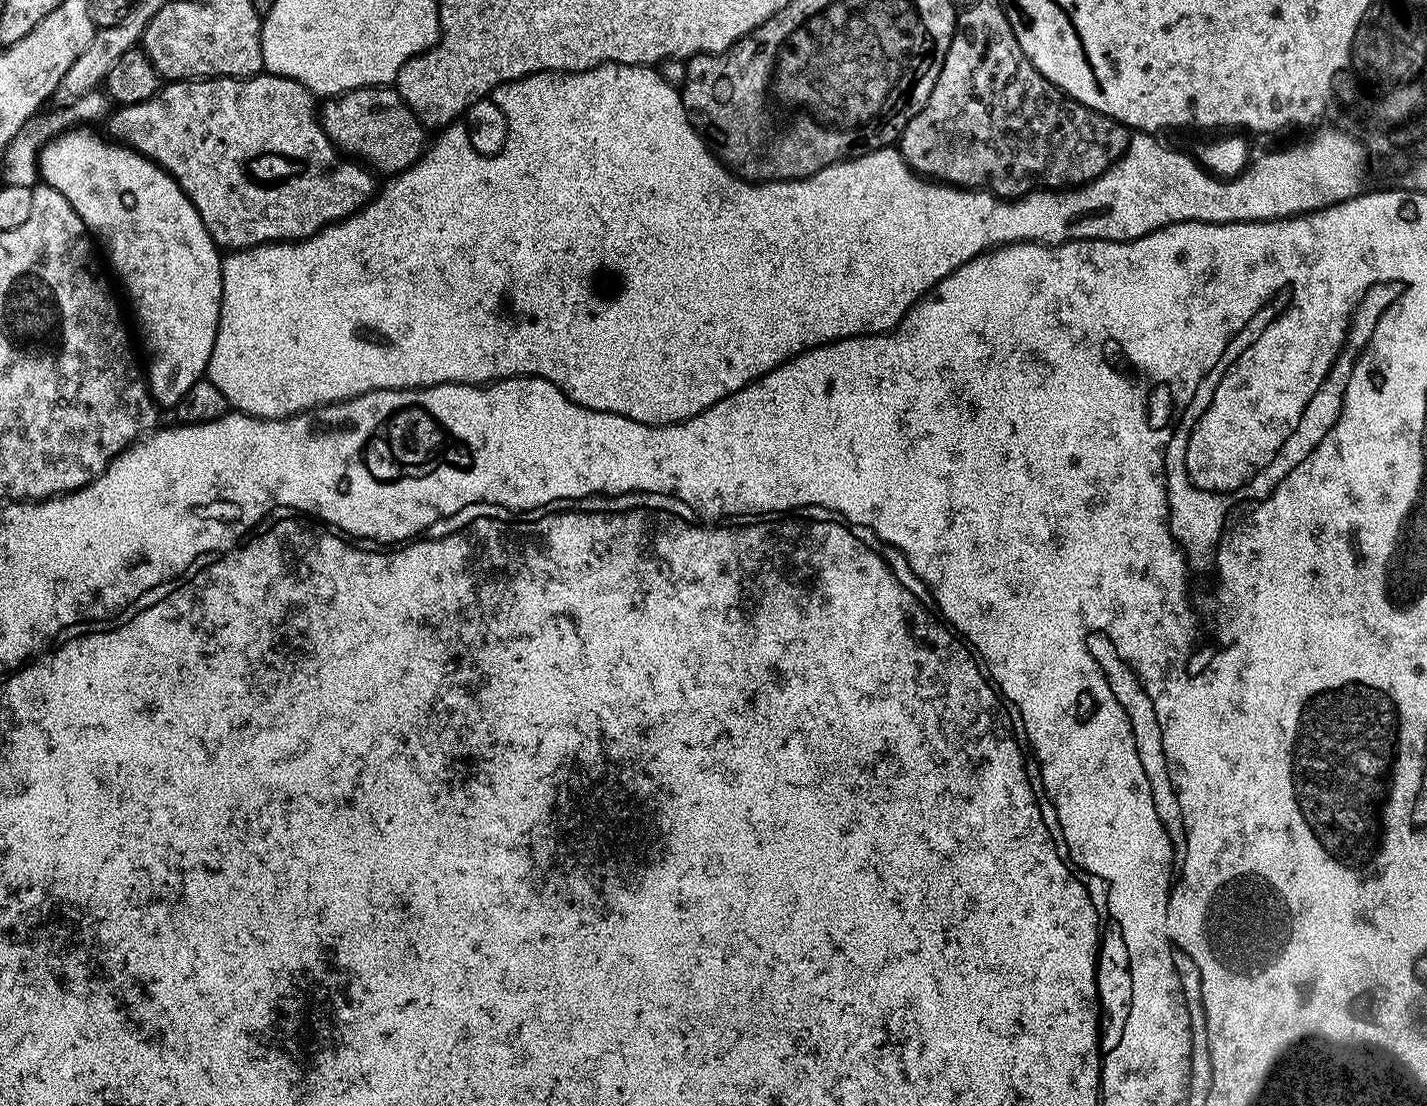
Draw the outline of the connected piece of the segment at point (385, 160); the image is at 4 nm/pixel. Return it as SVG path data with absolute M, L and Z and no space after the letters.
M395 87L355 88L349 92L343 92L341 96L325 99L319 105L318 119L332 145L345 157L355 158L377 173L385 172L385 177L391 178L397 172L406 171L411 164L415 164L424 155L425 125L421 124L419 118L410 110L410 106L400 97L400 93L396 91Z

